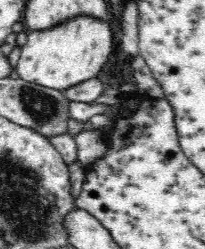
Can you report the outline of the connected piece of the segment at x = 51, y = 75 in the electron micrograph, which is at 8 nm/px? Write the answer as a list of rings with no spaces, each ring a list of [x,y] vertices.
[[[76,17],[70,19],[58,27],[52,27],[48,31],[27,31],[27,42],[21,47],[20,59],[16,65],[18,77],[28,83],[35,83],[54,91],[68,91],[70,87],[76,87],[88,79],[96,77],[100,69],[104,67],[112,49],[112,31],[106,21],[98,21],[91,17]]]

